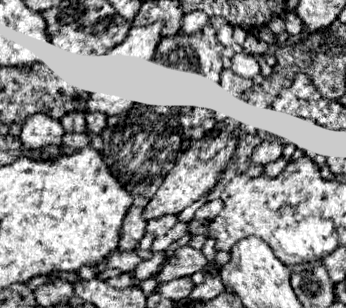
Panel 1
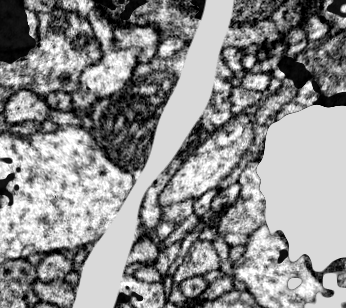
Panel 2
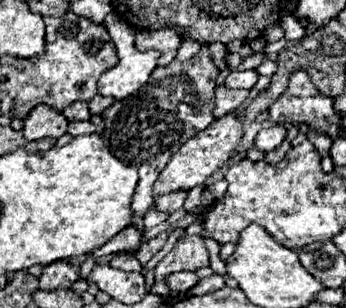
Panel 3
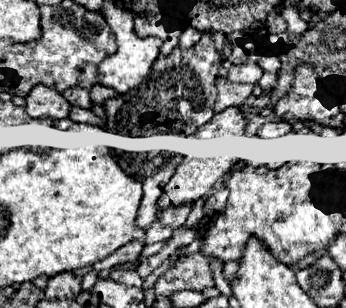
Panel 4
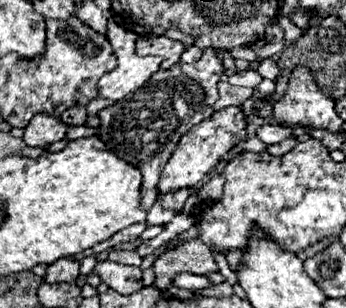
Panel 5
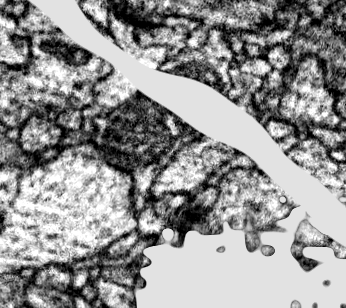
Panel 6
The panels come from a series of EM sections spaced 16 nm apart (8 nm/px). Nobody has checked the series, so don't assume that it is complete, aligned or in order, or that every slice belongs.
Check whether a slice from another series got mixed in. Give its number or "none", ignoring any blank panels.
none

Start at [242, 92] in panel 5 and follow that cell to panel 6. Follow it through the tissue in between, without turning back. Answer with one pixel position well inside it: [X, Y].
[243, 84]

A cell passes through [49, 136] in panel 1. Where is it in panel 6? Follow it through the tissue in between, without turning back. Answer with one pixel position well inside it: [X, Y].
[39, 133]

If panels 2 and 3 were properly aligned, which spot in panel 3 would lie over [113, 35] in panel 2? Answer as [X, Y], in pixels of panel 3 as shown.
[133, 38]

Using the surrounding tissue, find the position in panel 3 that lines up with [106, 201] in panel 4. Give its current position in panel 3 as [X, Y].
[101, 187]

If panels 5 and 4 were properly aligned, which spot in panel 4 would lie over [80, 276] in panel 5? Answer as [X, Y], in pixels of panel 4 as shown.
[81, 293]

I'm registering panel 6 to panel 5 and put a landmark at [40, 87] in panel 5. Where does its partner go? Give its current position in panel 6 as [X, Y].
[32, 90]

